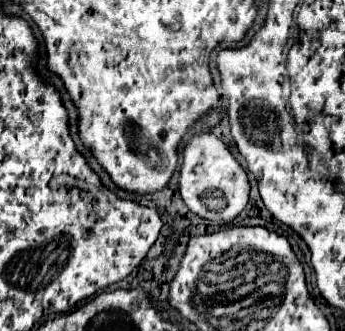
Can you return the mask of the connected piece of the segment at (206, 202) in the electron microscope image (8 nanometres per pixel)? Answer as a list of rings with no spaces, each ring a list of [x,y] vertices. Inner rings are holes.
[[[201,131],[183,149],[179,195],[195,215],[223,225],[231,223],[245,209],[249,201],[249,179],[225,143],[215,133]]]

